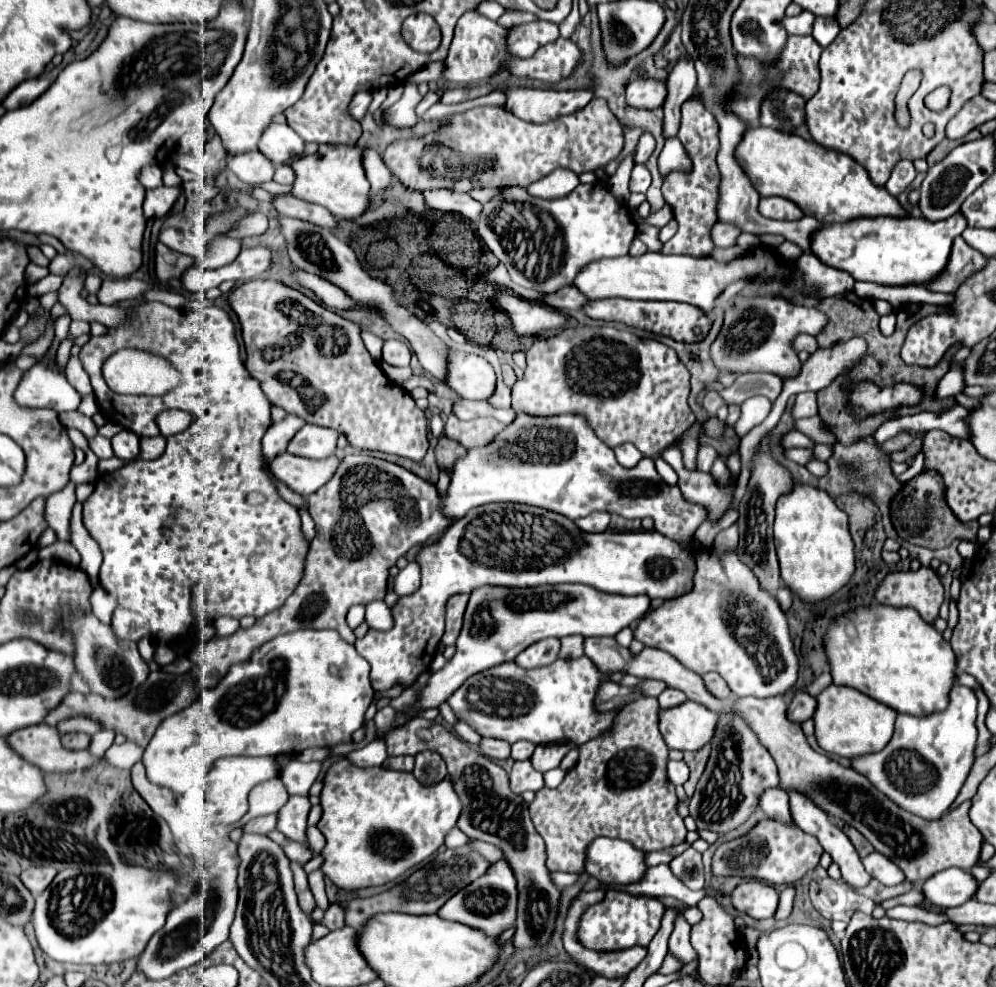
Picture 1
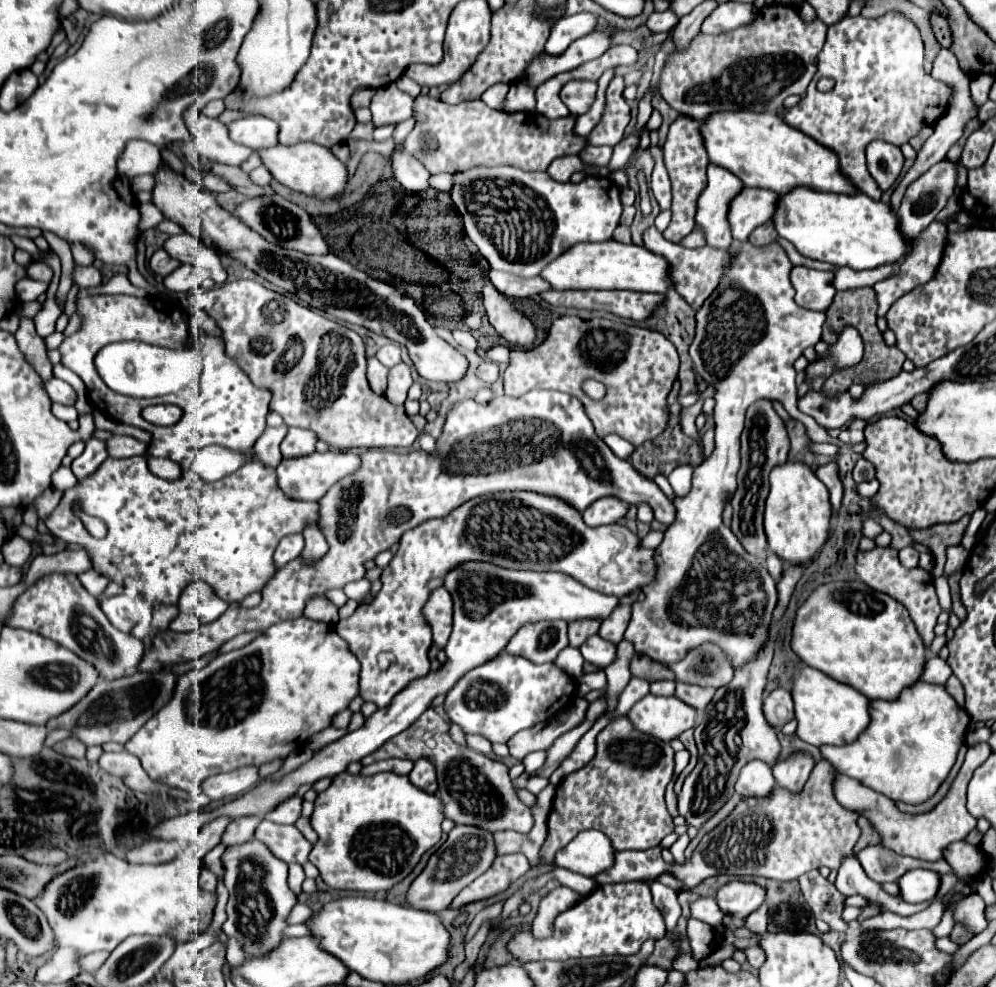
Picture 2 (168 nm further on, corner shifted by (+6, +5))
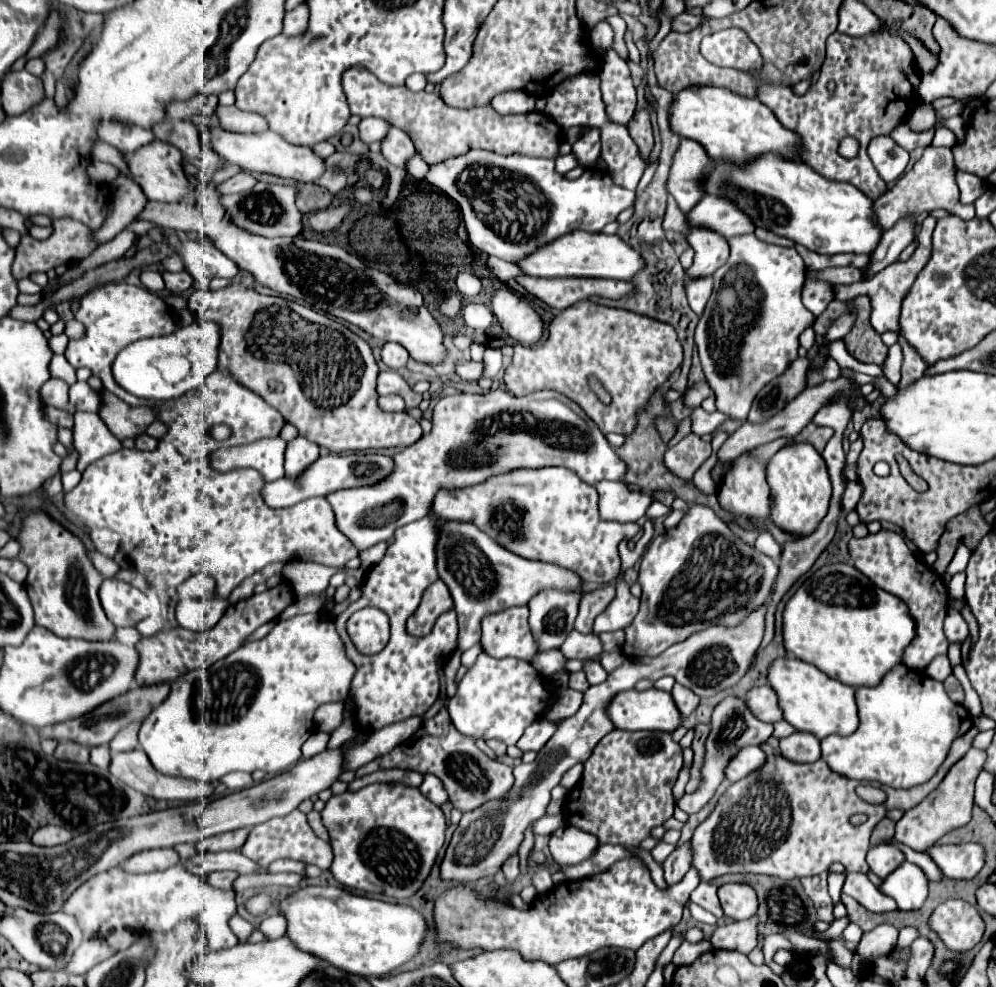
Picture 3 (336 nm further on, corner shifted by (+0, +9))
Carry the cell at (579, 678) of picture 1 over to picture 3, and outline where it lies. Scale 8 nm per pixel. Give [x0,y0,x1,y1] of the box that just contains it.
[449,652,551,744]

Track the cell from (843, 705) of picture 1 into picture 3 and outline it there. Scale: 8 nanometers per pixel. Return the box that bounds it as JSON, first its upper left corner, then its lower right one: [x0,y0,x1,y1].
[769,658,859,740]

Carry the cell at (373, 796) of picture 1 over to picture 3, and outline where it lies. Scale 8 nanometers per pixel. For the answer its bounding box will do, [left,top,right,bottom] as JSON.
[321,784,447,900]

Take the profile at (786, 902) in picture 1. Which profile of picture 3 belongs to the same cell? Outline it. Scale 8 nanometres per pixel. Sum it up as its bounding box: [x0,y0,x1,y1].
[711,916,759,954]

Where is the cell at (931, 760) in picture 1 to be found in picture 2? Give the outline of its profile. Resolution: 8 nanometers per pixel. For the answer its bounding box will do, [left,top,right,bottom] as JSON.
[819,682,969,804]

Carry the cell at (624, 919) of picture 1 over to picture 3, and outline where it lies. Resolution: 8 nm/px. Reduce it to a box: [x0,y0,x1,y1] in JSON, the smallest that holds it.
[435,858,699,964]

